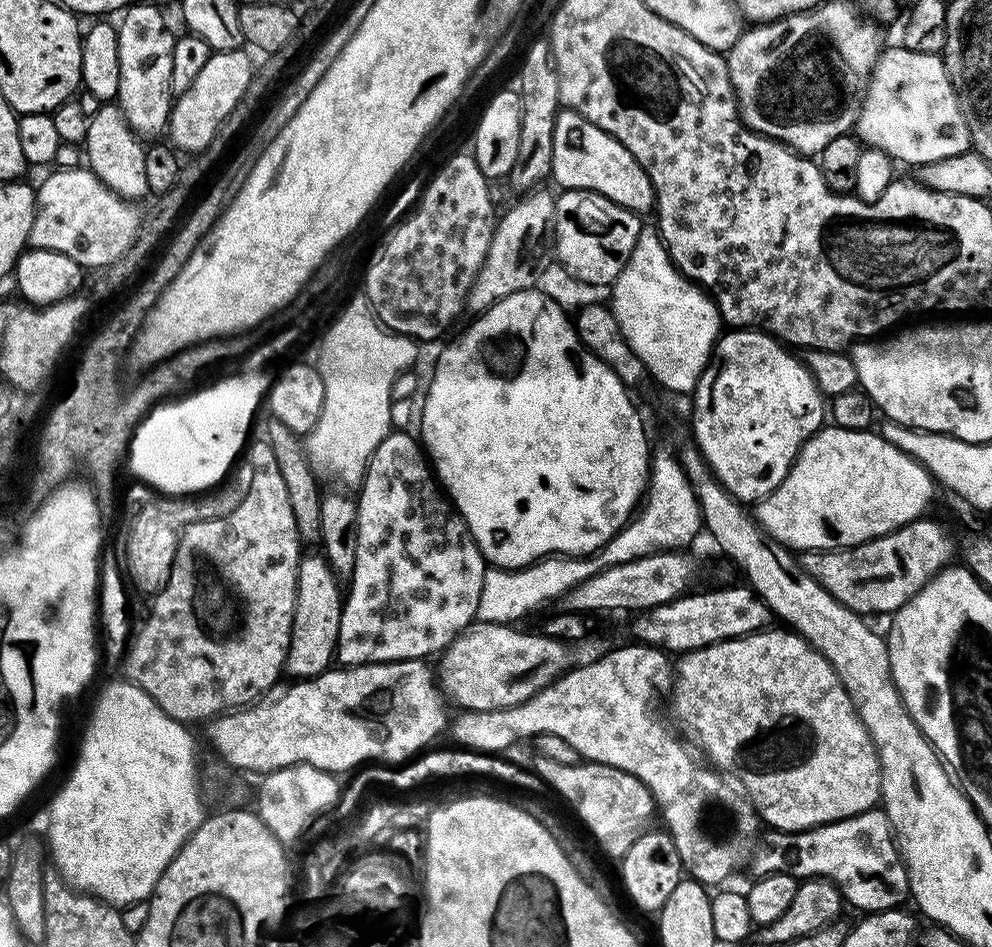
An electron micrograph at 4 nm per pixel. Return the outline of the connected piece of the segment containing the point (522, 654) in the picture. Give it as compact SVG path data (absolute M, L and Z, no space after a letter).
M476 622L444 649L439 657L438 680L453 705L461 704L459 707L469 712L496 712L500 708L513 708L555 684L569 671L568 648L564 641L547 634L535 636L532 632L519 632L516 628L519 627Z

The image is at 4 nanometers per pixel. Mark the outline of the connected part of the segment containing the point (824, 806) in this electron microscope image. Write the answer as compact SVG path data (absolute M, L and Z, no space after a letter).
M791 630L768 631L753 632L751 636L736 636L732 640L719 640L718 643L705 648L683 653L679 657L680 664L678 660L675 665L674 687L670 692L672 712L676 715L677 722L684 724L685 730L696 739L697 746L708 755L707 763L721 773L727 774L743 789L748 799L752 801L756 815L769 829L777 832L805 832L823 824L838 822L863 812L869 812L870 809L877 807L882 800L880 795L880 760L876 757L876 747L872 744L868 732L864 729L864 723L860 720L860 713L852 705L852 699L849 698L847 690L842 686L838 674L832 669L830 662L826 662L826 658L821 652L816 652L801 636Z

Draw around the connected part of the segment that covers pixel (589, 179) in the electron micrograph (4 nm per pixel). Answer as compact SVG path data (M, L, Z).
M560 110L556 113L550 176L552 180L556 179L561 184L559 186L561 189L577 188L587 192L597 192L610 198L618 206L628 208L637 214L651 213L656 202L656 195L652 192L652 183L638 162L631 156L630 150L626 150L626 146L622 146L622 142L618 142L610 134L598 130L598 126L594 126L594 122L586 122L586 118L582 118L576 112Z

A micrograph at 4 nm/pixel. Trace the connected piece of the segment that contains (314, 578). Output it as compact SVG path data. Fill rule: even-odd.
M323 554L305 555L300 561L296 579L296 601L292 642L288 647L287 675L292 678L320 676L333 667L336 655L336 639L344 609L341 581L330 570L328 559ZM341 588L341 592L340 592Z

